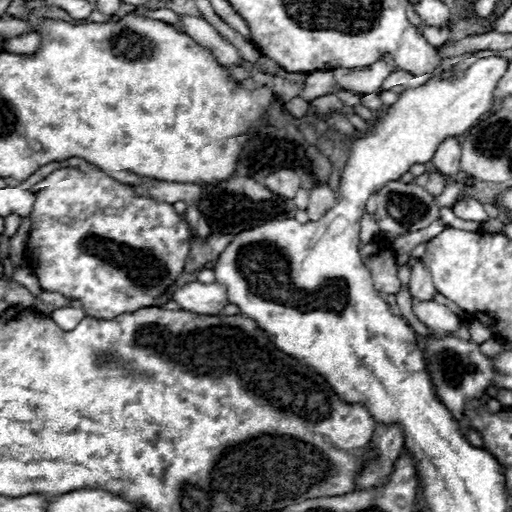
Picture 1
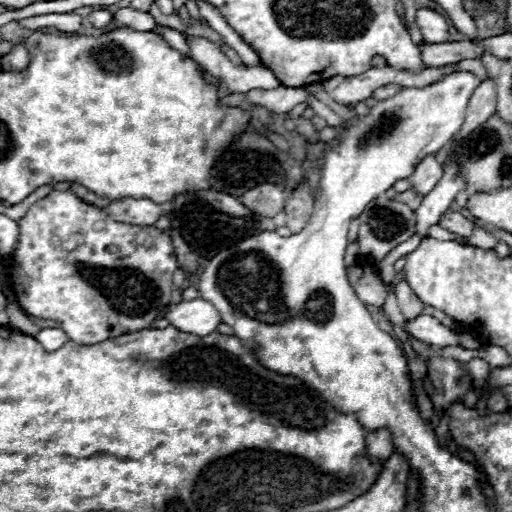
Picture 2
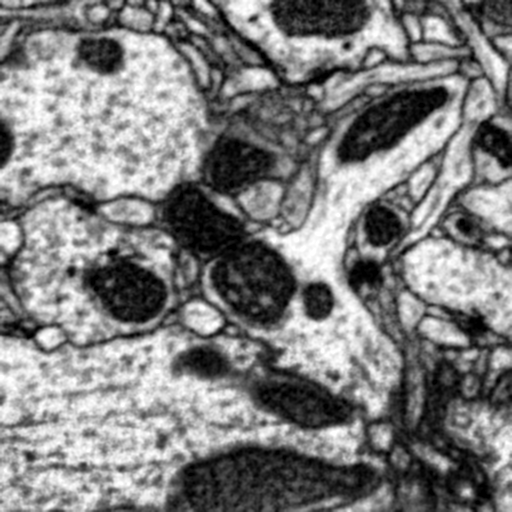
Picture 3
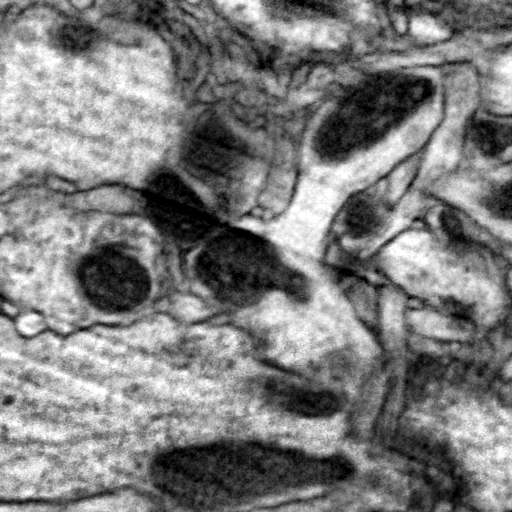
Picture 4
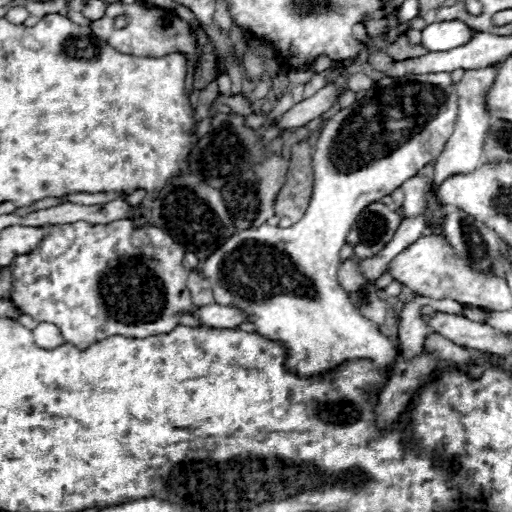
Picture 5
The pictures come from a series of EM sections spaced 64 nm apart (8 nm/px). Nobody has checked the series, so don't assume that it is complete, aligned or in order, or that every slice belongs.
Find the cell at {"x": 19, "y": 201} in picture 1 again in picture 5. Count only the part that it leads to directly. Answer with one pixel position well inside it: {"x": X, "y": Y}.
{"x": 9, "y": 242}

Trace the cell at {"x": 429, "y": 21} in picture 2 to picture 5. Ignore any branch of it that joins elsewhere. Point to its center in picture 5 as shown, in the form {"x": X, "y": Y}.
{"x": 439, "y": 37}

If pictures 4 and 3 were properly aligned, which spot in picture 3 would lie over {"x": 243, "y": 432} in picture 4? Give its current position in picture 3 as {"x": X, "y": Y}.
{"x": 263, "y": 442}

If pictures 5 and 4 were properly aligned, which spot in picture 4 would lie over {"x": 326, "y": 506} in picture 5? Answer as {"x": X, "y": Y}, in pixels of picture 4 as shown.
{"x": 305, "y": 497}

